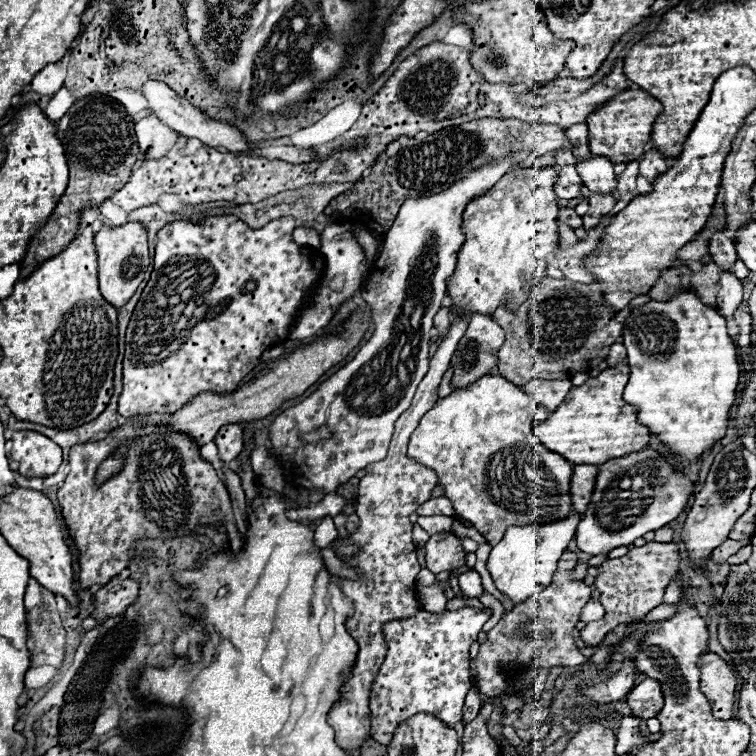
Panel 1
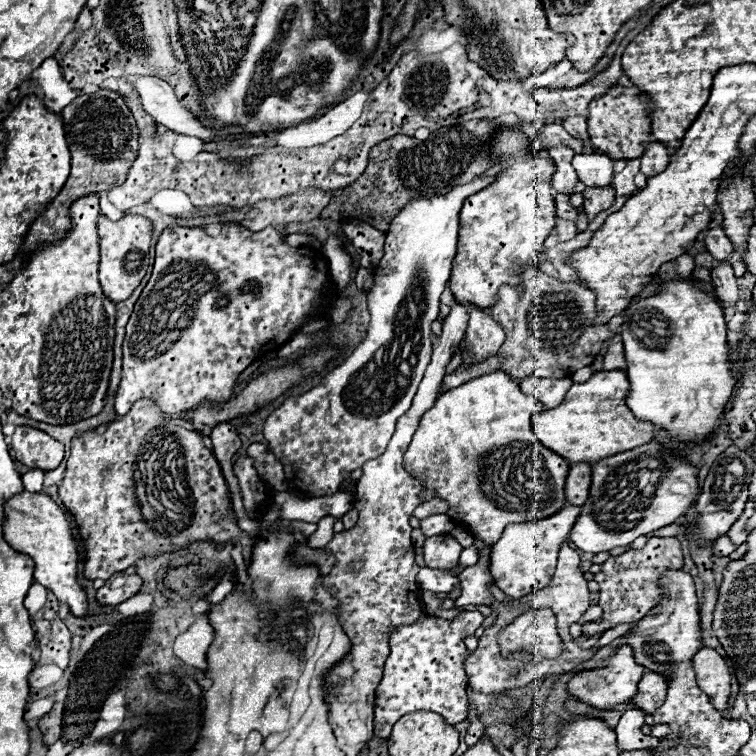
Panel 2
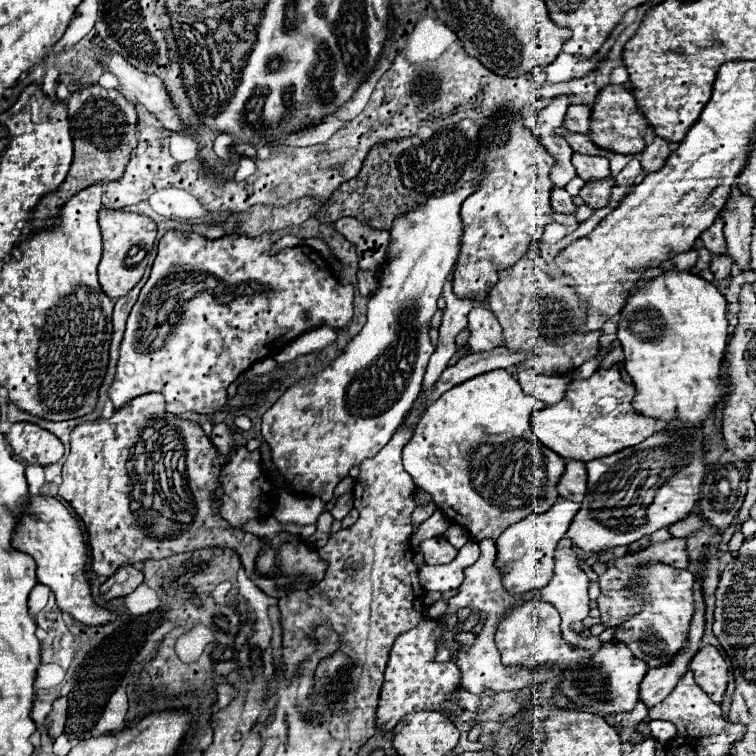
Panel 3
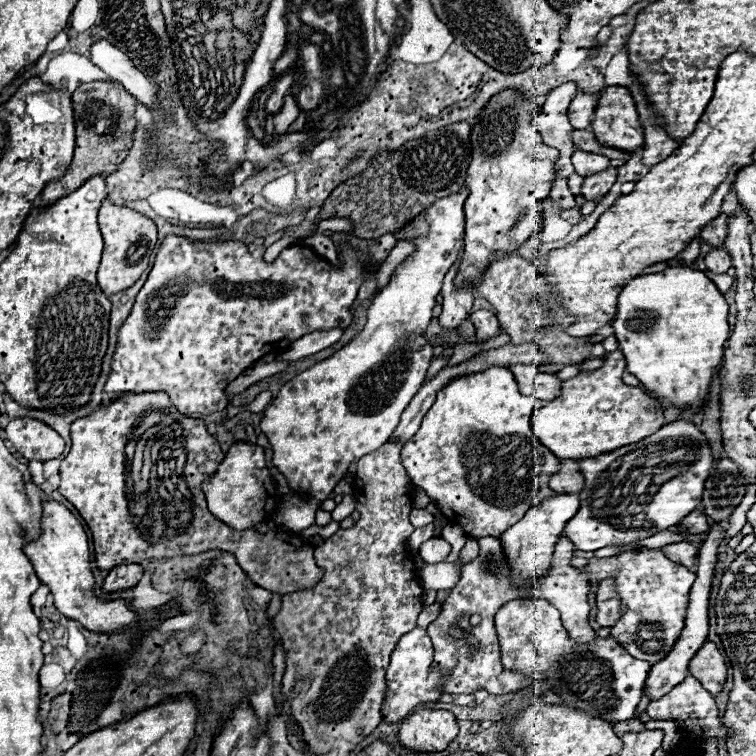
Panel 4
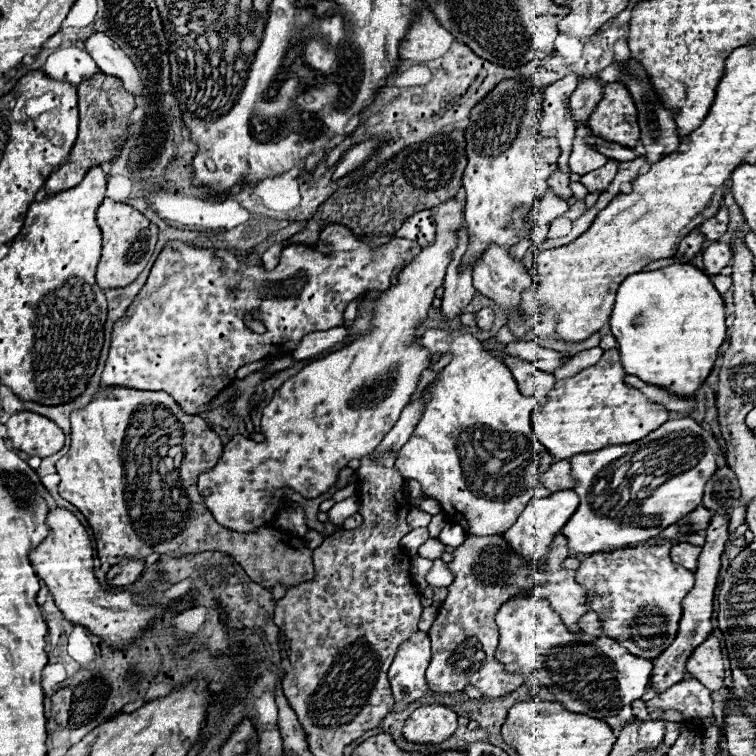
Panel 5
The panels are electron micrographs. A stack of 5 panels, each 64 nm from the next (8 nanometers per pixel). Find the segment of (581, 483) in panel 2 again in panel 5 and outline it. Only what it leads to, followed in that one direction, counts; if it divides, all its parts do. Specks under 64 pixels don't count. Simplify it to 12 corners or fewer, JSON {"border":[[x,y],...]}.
{"border":[[558,460],[544,472],[550,492],[574,488],[570,462]]}

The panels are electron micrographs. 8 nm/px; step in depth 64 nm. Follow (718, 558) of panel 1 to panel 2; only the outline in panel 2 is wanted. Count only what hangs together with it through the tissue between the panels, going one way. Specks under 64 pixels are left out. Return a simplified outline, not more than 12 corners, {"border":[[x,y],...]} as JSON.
{"border":[[728,534],[714,544],[714,556],[728,556],[736,550]]}

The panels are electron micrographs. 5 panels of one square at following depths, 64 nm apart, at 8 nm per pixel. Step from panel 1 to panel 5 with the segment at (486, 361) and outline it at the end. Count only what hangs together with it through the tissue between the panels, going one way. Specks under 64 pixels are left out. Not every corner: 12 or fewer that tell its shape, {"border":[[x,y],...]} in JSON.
{"border":[[482,308],[476,312],[478,328],[490,330],[494,310]]}

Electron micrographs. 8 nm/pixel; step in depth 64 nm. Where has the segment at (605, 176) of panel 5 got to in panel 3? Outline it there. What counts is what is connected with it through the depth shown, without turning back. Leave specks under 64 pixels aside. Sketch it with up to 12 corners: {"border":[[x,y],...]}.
{"border":[[614,176],[586,182],[580,196],[590,208],[608,204]]}

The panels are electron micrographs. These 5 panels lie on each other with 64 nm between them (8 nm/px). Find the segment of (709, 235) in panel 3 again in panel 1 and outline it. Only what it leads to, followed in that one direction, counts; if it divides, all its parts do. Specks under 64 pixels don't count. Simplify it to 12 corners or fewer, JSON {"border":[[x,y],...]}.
{"border":[[726,232],[712,234],[710,256],[722,270],[736,262],[734,240]]}

